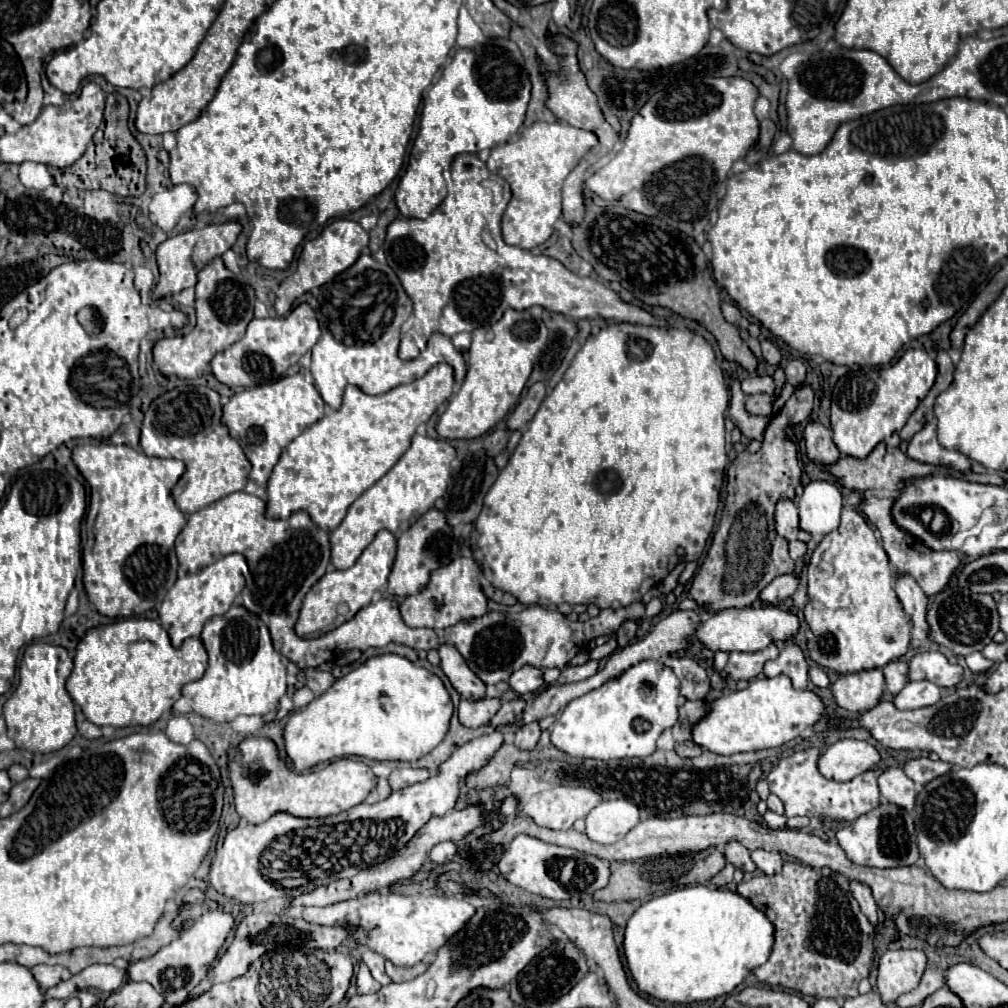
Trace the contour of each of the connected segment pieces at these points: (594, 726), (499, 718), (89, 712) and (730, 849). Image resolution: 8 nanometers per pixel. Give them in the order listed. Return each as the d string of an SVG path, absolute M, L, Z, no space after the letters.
M642 660L622 672L622 676L574 698L554 722L552 744L578 758L610 760L650 756L656 750L656 740L662 730L672 728L678 720L678 696L680 680L674 672L656 660Z
M512 698L512 700L502 700L500 710L496 712L496 716L490 720L490 726L498 728L498 726L506 726L506 724L514 724L518 720L518 716L524 710L524 702L520 698Z
M126 618L86 632L76 646L74 670L66 680L66 690L92 724L148 726L172 710L182 686L200 680L206 666L208 654L198 638L188 638L180 648L174 648L158 622Z
M728 842L724 846L724 856L726 856L726 860L730 864L740 868L744 874L756 870L756 864L750 860L750 852L742 844L738 844L738 842Z

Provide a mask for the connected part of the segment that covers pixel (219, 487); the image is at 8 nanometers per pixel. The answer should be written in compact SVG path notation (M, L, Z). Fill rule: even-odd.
M180 386L158 396L142 426L140 444L148 456L170 456L186 464L186 472L172 488L172 498L184 514L194 514L208 504L238 492L246 486L250 474L250 462L240 444L228 434L228 428L220 422L222 404L218 392L208 386Z

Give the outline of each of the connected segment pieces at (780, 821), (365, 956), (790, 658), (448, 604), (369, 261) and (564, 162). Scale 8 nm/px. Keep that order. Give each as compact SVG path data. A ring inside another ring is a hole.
M768 810L766 814L764 814L764 820L766 820L766 824L768 824L768 828L786 828L786 816L780 816L780 814L776 814L776 812L772 812L772 810Z
M364 950L364 952L362 952L362 960L366 962L366 966L370 968L372 976L374 976L382 986L386 986L386 984L390 982L388 974L386 974L386 970L384 970L384 962L386 962L386 960L384 960L380 954L376 954L376 952L372 952L372 950Z
M786 644L778 658L768 660L764 664L764 674L768 678L786 674L796 690L804 690L808 686L808 664L802 650L796 644Z
M454 558L450 564L436 568L434 572L430 572L430 580L426 588L414 596L406 596L404 602L400 604L402 620L412 628L444 630L458 622L472 620L486 614L488 600L480 590L478 574L480 574L480 566L474 562L474 558Z
M362 254L346 272L320 288L318 302L320 308L316 310L316 318L322 338L312 348L312 376L316 390L332 410L340 408L348 384L358 386L364 394L384 394L400 384L414 382L441 362L454 368L456 382L462 384L466 376L464 358L444 334L432 334L426 349L416 360L406 362L398 358L400 326L412 314L412 300L388 264L380 264L370 254ZM374 334L382 336L374 340Z
M538 122L524 128L516 140L490 150L490 158L486 162L488 170L494 170L512 188L512 198L502 216L502 236L506 244L530 250L550 238L554 222L562 216L562 182L580 158L596 144L598 138L588 130L574 128L566 122Z

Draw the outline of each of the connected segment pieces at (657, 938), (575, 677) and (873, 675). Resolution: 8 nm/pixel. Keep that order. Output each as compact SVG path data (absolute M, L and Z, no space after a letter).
M686 886L642 904L628 920L624 932L624 956L640 992L670 1004L692 1004L730 994L752 968L762 966L774 946L774 926L738 892L708 886Z
M590 660L582 666L566 666L562 672L560 672L560 678L558 678L558 684L568 684L568 682L580 682L580 680L586 680L590 676L594 676L598 672L598 662L596 660Z
M862 670L840 676L832 686L834 702L848 712L866 712L874 708L884 694L882 670Z

